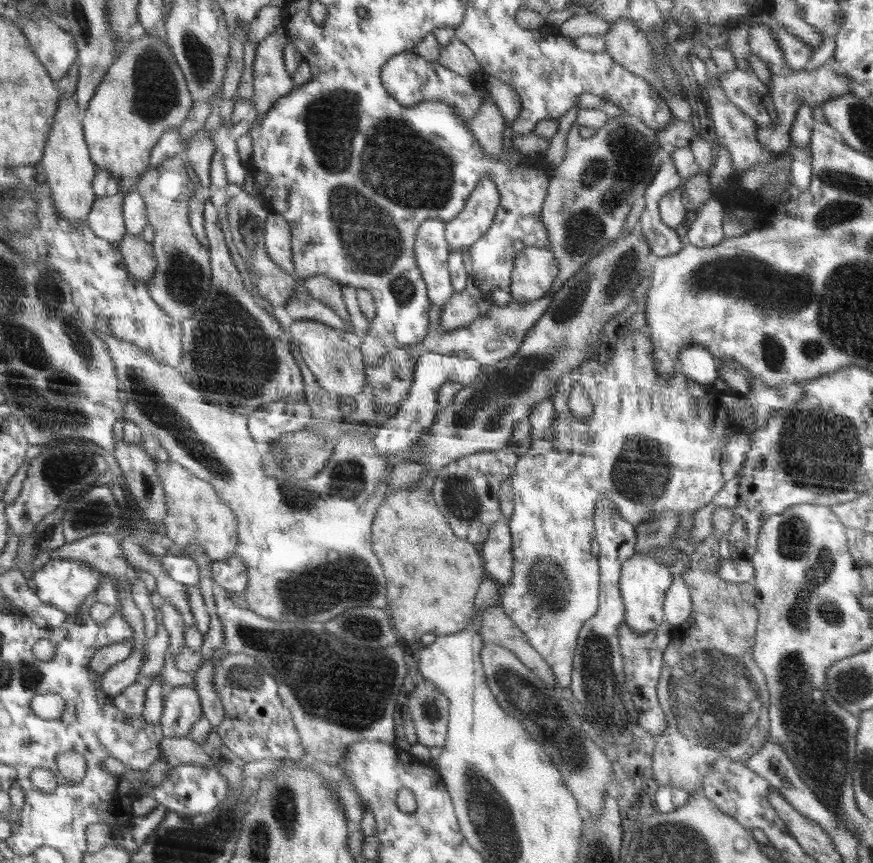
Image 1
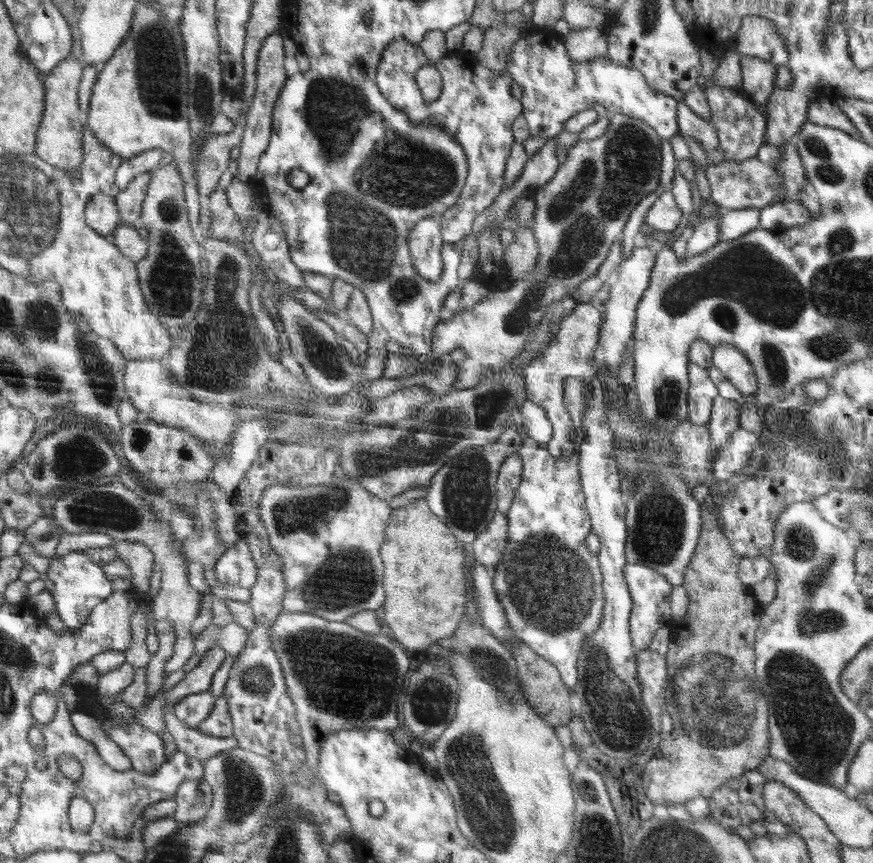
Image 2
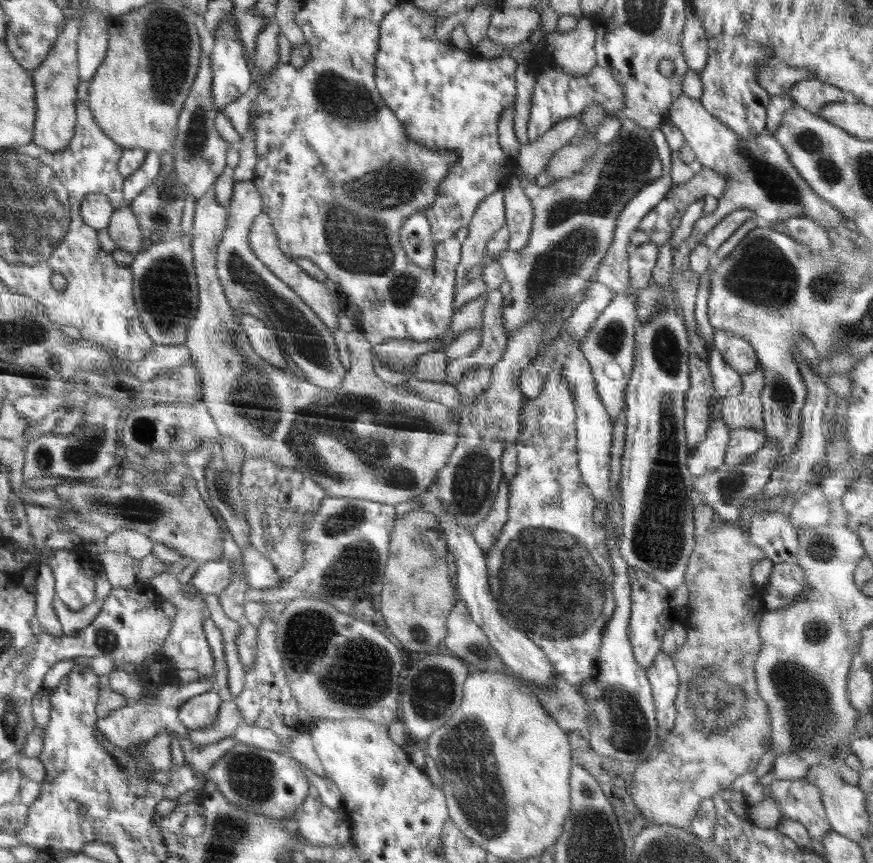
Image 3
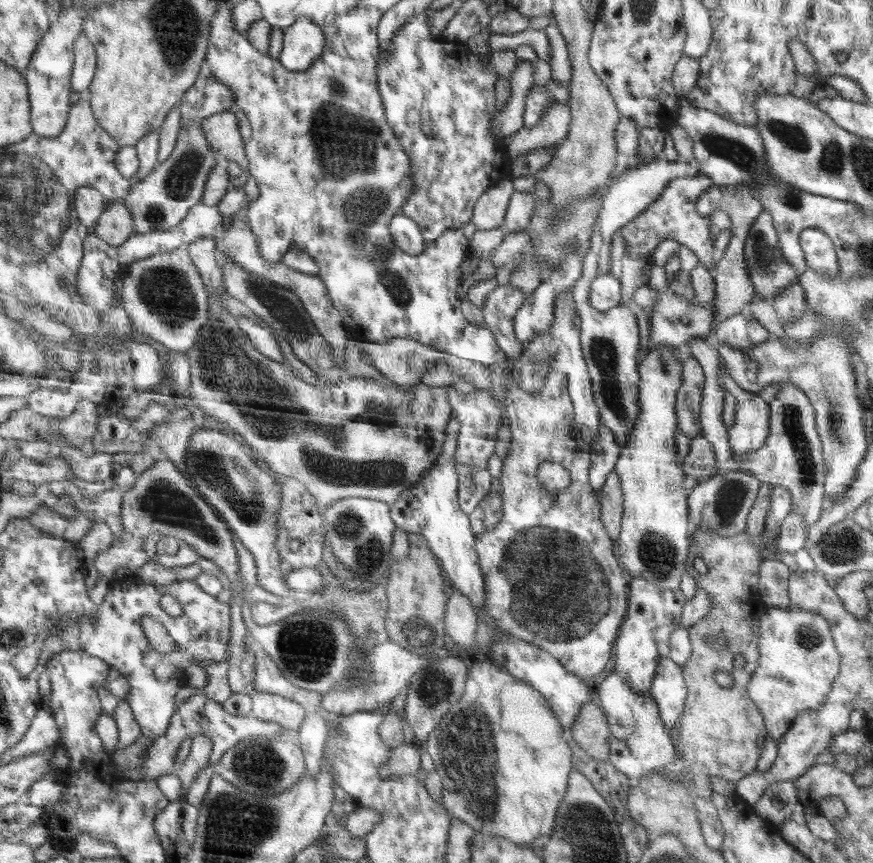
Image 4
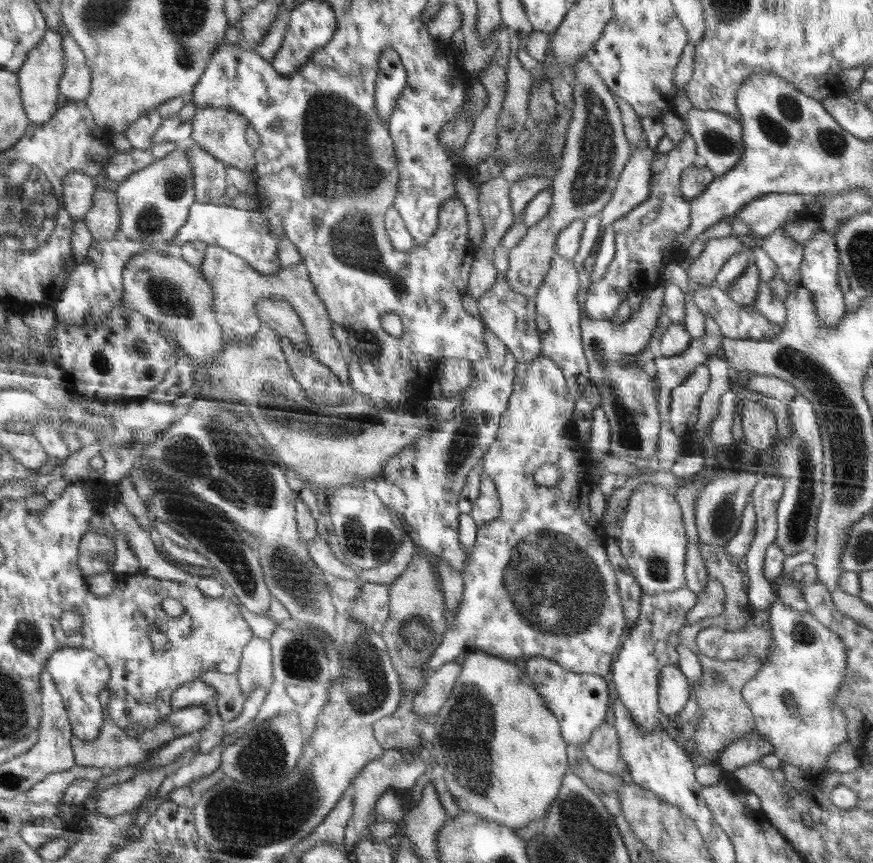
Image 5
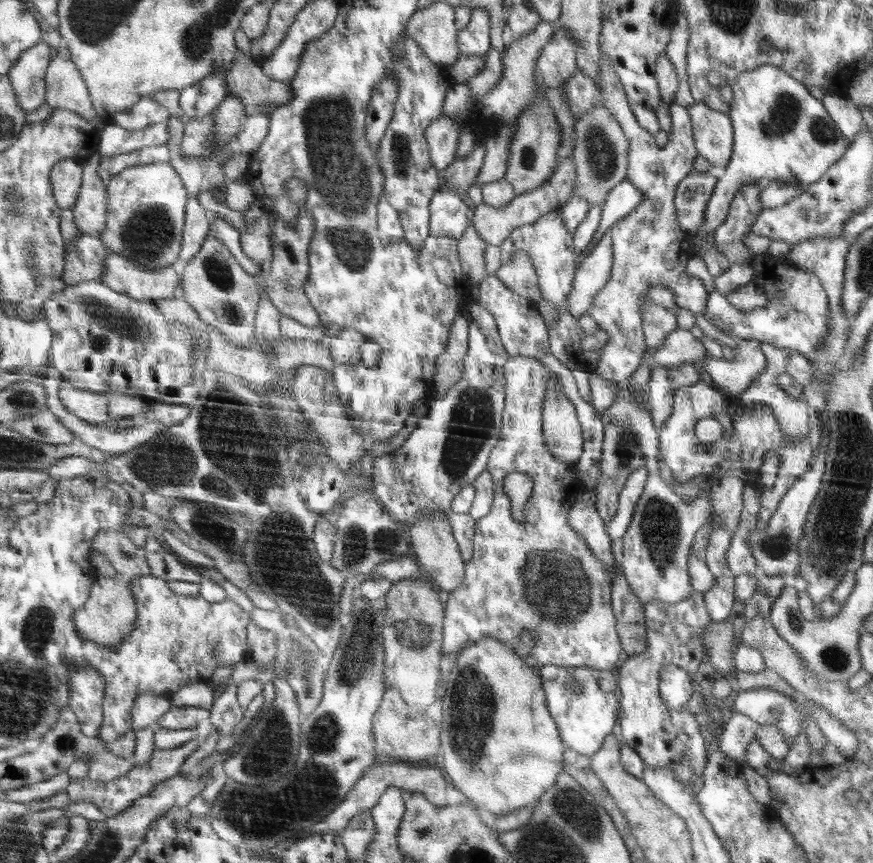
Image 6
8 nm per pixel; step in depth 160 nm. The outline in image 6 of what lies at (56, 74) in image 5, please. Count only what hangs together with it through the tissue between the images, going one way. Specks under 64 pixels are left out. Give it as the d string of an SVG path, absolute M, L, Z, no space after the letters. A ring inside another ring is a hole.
M41 42L29 48L22 54L16 66L6 74L13 85L17 100L27 113L36 111L45 104L46 88L42 80L50 62L50 47L50 44Z

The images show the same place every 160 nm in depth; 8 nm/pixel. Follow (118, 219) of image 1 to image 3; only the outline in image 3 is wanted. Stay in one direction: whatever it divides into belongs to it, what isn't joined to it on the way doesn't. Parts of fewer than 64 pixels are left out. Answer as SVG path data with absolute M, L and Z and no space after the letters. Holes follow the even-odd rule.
M88 193L81 202L79 215L81 222L96 231L108 228L117 207L102 193Z

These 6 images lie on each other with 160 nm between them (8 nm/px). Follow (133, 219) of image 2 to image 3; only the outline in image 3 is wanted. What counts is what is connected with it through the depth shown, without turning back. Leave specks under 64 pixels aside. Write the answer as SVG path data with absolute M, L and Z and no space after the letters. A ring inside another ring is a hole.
M147 151L140 168L128 176L128 178L125 178L123 184L124 206L129 207L138 194L155 183L155 178L159 175L160 167L160 154L154 151Z

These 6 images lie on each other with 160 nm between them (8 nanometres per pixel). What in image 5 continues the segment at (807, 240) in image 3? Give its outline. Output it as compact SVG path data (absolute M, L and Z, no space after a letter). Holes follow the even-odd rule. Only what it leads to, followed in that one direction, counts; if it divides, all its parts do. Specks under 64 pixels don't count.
M824 231L812 235L812 238L803 247L803 261L800 265L801 286L807 288L813 296L813 303L817 308L817 316L825 326L835 326L845 315L843 279L840 276L842 269L839 264L838 248L835 238Z

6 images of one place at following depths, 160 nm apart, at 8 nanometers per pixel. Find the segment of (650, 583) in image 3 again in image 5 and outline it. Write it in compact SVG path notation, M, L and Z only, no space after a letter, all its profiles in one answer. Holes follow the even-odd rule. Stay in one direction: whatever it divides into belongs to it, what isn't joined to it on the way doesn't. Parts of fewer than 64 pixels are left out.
M688 587L670 592L641 593L641 605L637 624L630 629L628 637L613 661L608 678L620 702L625 705L634 726L651 734L655 728L661 728L662 711L659 707L660 671L668 665L677 665L679 654L677 632L684 625L684 615L694 608L697 594Z

